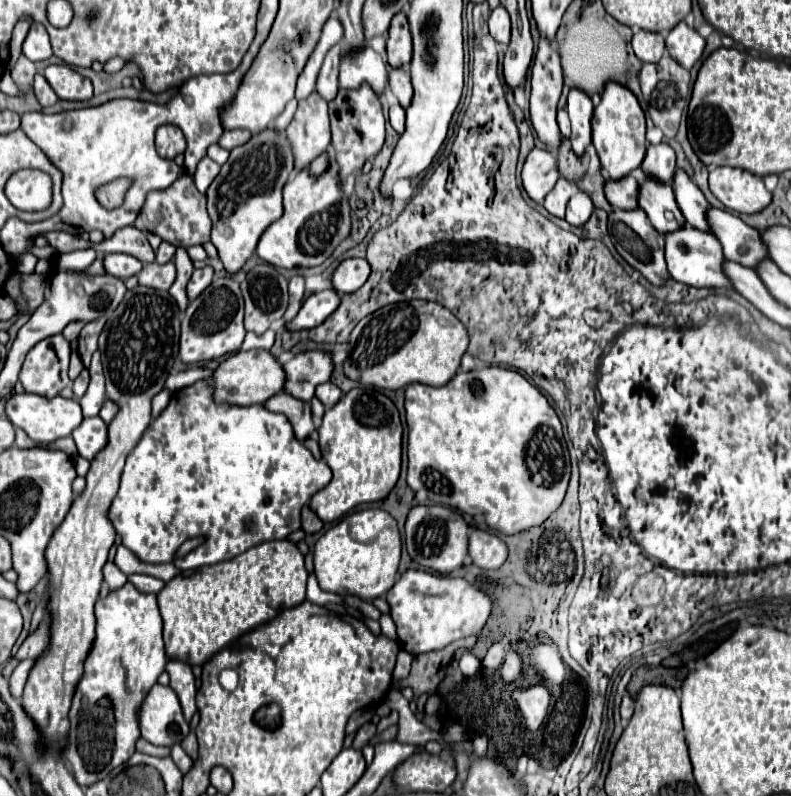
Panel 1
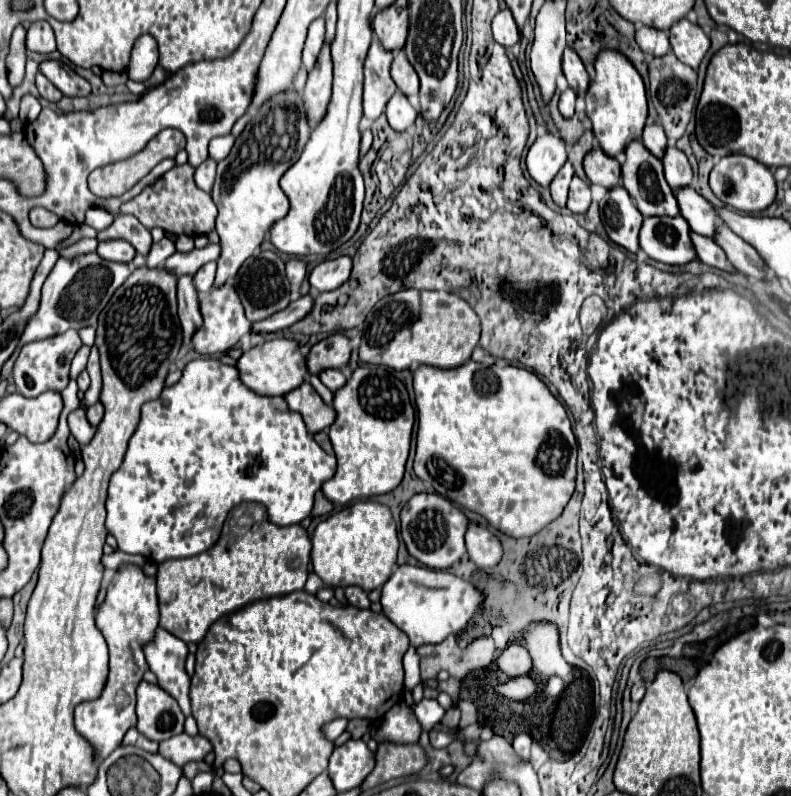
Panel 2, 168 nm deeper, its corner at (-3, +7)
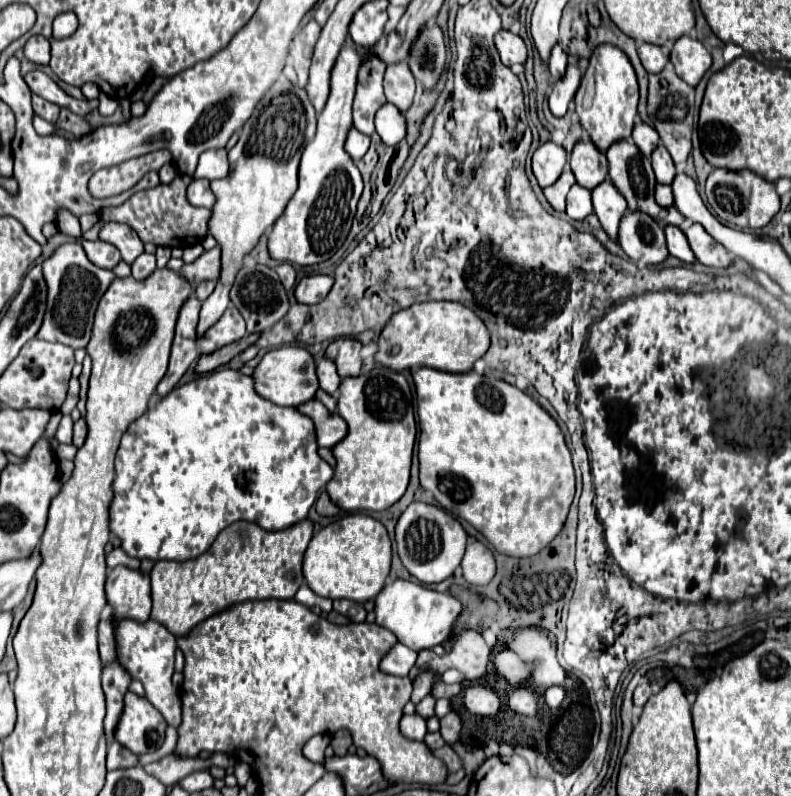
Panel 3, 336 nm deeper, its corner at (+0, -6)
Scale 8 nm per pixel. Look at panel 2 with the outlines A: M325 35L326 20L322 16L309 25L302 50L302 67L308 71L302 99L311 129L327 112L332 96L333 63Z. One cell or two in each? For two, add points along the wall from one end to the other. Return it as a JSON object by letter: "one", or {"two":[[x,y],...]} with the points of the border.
{"A":{"two":[[325,40],[316,55],[316,60],[310,71]]}}

